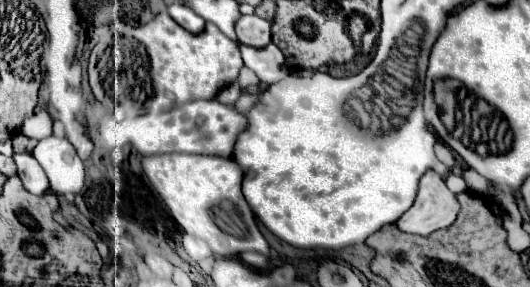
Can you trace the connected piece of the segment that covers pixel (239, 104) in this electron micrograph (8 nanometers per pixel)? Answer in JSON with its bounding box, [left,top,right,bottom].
[235,93,258,113]

